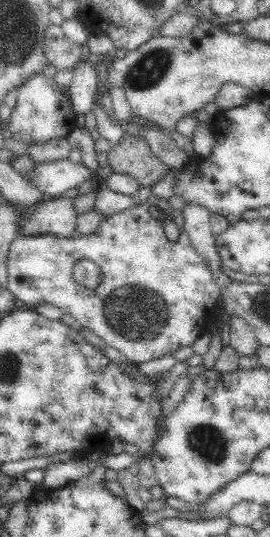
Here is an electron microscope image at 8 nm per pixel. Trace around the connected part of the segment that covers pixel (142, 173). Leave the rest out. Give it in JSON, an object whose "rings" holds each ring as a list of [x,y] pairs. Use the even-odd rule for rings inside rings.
{"rings":[[[128,132],[111,146],[107,162],[115,172],[131,174],[145,186],[152,186],[171,169],[151,152],[141,137]]]}

